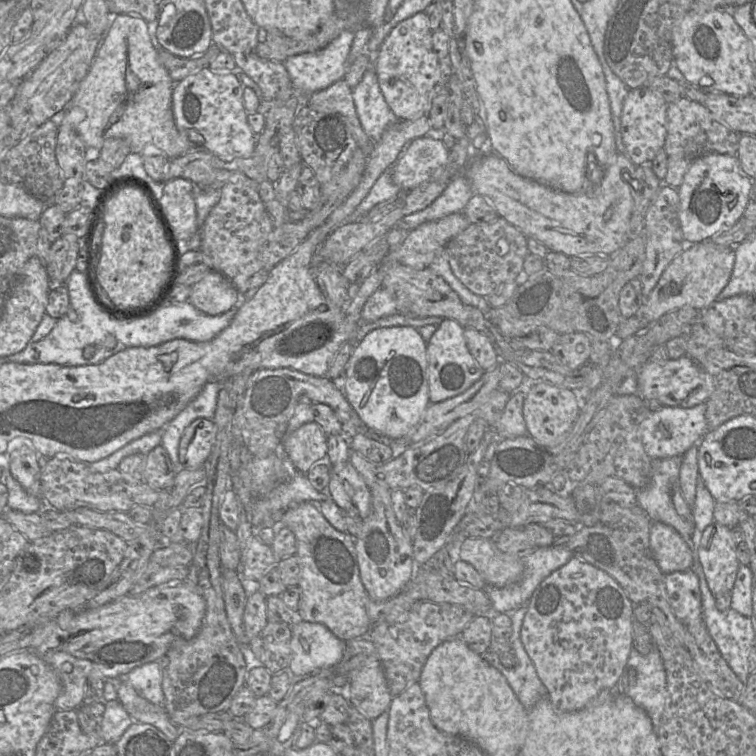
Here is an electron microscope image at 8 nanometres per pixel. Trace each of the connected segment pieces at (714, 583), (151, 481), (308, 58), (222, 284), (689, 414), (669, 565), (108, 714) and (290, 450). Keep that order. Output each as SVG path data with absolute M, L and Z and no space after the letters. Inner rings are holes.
M714 521L702 532L698 557L714 596L731 592L734 587L740 565L736 546L730 527Z
M162 445L146 454L143 478L150 487L156 490L166 488L175 474L169 454Z
M343 31L320 51L288 57L283 64L292 85L311 95L343 80L354 37L355 32Z
M209 271L191 286L189 302L202 313L216 316L229 311L240 300L240 293L218 271Z
M706 402L691 408L663 406L651 412L641 423L641 439L651 459L683 455L698 439L707 433Z
M653 521L650 528L650 547L664 574L691 569L692 552L672 526Z
M118 700L103 701L105 711L101 716L100 728L103 742L116 744L124 732L134 723Z
M316 422L305 423L283 440L283 450L295 468L304 474L327 458L327 435Z

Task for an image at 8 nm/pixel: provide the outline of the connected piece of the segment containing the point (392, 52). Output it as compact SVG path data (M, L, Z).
M423 12L397 24L383 41L376 63L381 92L398 120L427 115L439 76L439 59L432 49L432 33Z

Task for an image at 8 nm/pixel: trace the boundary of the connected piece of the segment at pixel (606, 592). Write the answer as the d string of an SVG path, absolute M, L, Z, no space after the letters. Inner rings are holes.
M573 556L566 564L552 572L534 590L526 606L527 612L521 627L521 641L535 666L538 677L545 687L545 696L558 710L569 713L579 711L590 704L602 691L612 689L618 682L633 647L632 622L634 606L635 604L628 598L625 591L613 577L576 556Z

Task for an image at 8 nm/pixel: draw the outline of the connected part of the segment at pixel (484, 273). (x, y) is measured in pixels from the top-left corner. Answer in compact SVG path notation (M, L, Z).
M500 216L489 223L470 224L446 245L450 267L455 276L473 293L487 297L511 281L521 279L526 255L529 253L527 238L518 228Z

